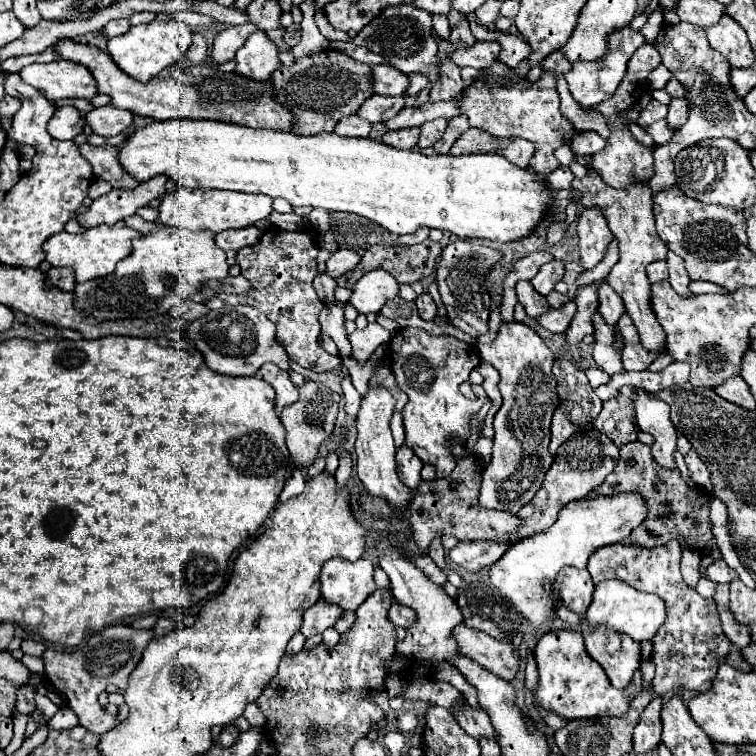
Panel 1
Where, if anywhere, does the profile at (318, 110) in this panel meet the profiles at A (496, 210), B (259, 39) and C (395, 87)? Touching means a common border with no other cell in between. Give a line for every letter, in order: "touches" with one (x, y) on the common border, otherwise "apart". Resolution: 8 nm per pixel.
A: touches (310, 134)
B: touches (273, 71)
C: touches (371, 79)

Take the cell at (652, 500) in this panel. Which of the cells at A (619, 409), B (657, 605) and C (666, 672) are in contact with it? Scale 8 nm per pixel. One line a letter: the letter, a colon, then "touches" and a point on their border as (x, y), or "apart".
A: touches (628, 443)
B: apart
C: touches (656, 546)

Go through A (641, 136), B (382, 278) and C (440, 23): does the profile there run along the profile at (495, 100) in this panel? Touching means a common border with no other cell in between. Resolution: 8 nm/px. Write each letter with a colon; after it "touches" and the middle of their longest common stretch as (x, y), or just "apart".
A: apart
B: apart
C: apart

